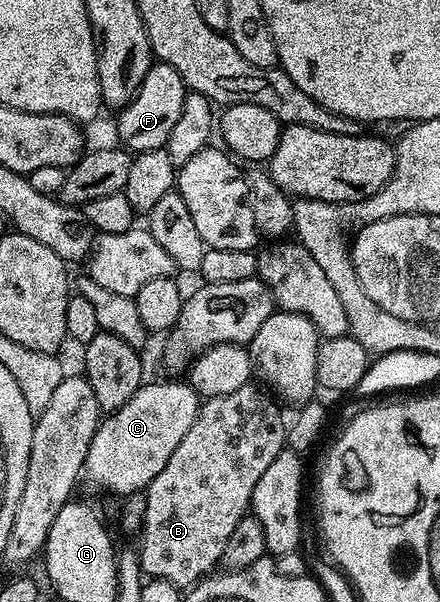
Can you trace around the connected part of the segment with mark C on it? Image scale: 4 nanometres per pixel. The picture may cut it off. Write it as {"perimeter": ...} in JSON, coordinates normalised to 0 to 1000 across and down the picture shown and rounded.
{"perimeter":[[[323,635],[320,643],[266,683],[241,688],[230,701],[220,704],[220,718],[198,746],[193,761],[193,781],[189,784],[191,801],[202,801],[220,816],[259,816],[266,822],[309,824],[327,817],[370,786],[370,772],[389,766],[389,752],[398,752],[407,733],[425,726],[425,713],[443,706],[443,693],[452,681],[452,658],[427,635],[411,636],[339,636]]]}

